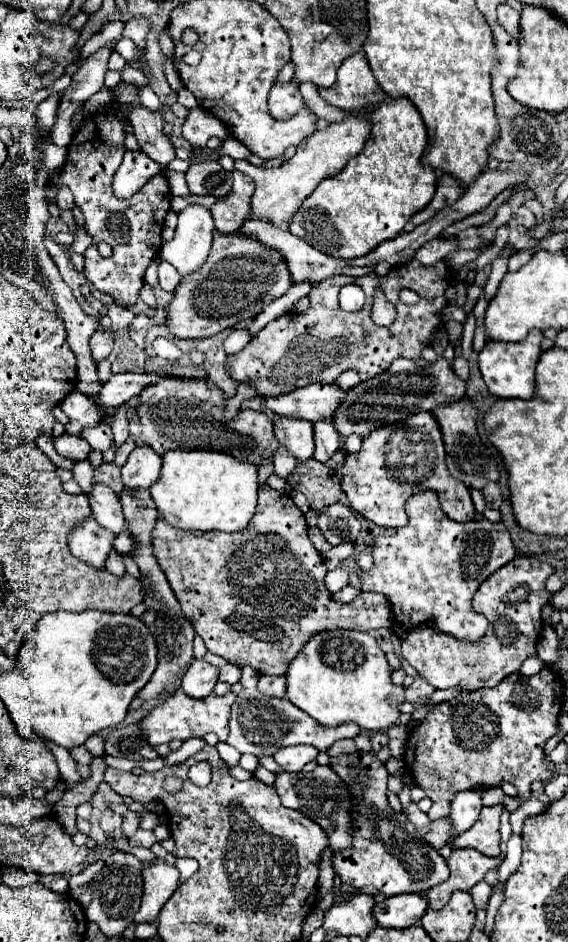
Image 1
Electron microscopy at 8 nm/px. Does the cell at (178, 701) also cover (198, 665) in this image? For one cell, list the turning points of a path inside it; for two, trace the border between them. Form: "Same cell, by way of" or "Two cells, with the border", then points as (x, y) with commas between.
Two cells, with the border (180, 689), (183, 692), (185, 692), (187, 696), (196, 699), (205, 699), (207, 698), (207, 696), (210, 696), (212, 693), (214, 693)

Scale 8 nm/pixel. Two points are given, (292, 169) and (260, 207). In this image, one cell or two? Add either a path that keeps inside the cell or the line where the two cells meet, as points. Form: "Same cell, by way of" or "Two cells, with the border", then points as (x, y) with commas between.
Same cell, by way of (281, 191)

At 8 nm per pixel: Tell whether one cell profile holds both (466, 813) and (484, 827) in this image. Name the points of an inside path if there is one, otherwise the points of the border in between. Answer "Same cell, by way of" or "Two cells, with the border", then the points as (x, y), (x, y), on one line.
Two cells, with the border (454, 837), (471, 829), (484, 805)

